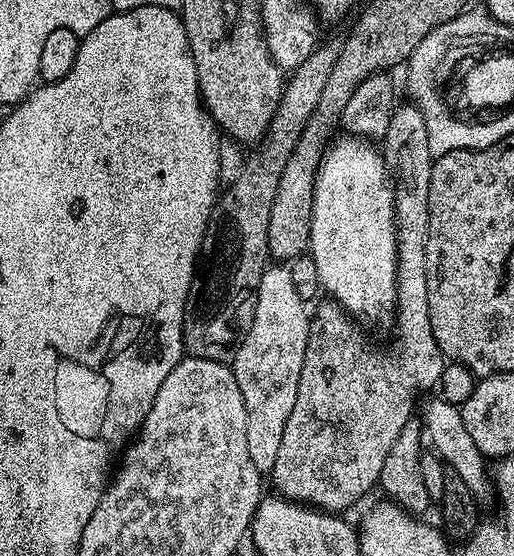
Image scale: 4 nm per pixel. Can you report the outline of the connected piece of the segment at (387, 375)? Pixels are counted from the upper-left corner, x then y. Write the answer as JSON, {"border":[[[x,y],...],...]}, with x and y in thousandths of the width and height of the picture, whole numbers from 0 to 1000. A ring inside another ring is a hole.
{"border":[[[770,189],[765,209],[757,216],[753,241],[741,250],[741,275],[755,300],[765,302],[765,326],[768,329],[768,394],[770,415],[774,419],[774,540],[765,567],[765,588],[768,586],[768,601],[772,604],[768,624],[761,629],[761,644],[753,637],[735,637],[733,631],[720,629],[714,624],[712,612],[706,610],[704,597],[696,594],[700,588],[685,577],[675,559],[650,540],[634,540],[636,543],[623,541],[611,552],[609,563],[603,567],[601,612],[593,619],[593,655],[586,655],[586,683],[589,687],[578,691],[578,719],[570,727],[570,741],[562,741],[560,759],[554,761],[554,784],[547,784],[547,808],[539,813],[539,835],[531,835],[523,854],[523,865],[543,879],[537,883],[549,894],[564,896],[570,903],[586,903],[593,910],[611,910],[617,917],[634,917],[638,921],[675,921],[667,917],[679,915],[704,888],[714,888],[722,879],[732,879],[737,858],[741,856],[741,842],[747,840],[749,824],[757,818],[759,806],[770,797],[772,784],[788,770],[790,759],[804,752],[800,736],[807,730],[804,723],[807,707],[813,701],[827,700],[829,694],[844,696],[852,689],[860,669],[864,669],[870,653],[870,646],[850,619],[848,606],[842,604],[840,585],[835,579],[833,496],[827,489],[827,432],[833,430],[835,317],[839,315],[842,286],[835,273],[835,237],[827,230],[827,209],[815,198],[813,189]]]}

